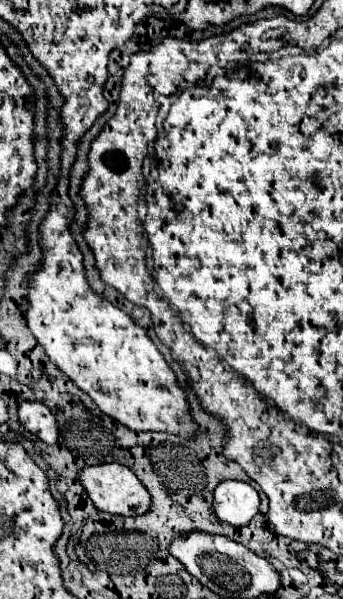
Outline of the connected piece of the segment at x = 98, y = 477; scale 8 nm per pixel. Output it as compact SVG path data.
M102 463L102 465L92 465L80 471L80 481L86 487L88 497L94 501L94 505L100 511L132 517L132 515L142 515L150 509L150 493L148 489L140 483L140 479L134 475L134 471L126 465L120 463Z

